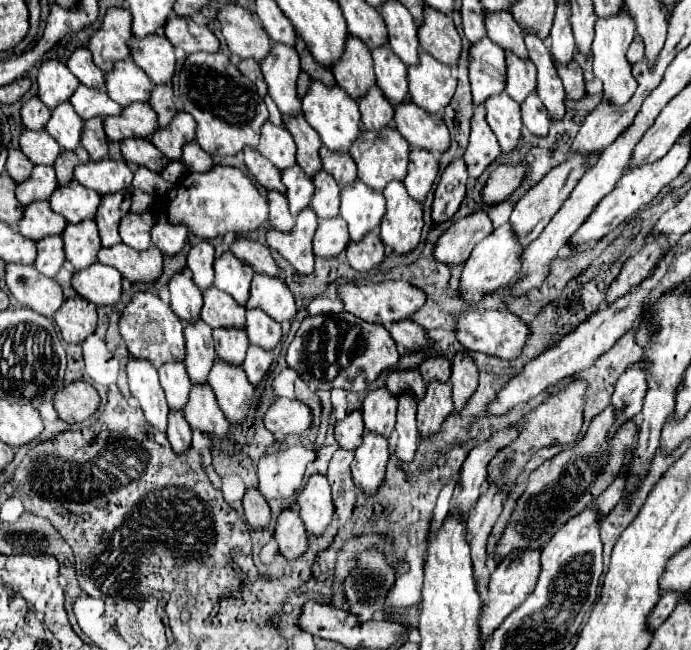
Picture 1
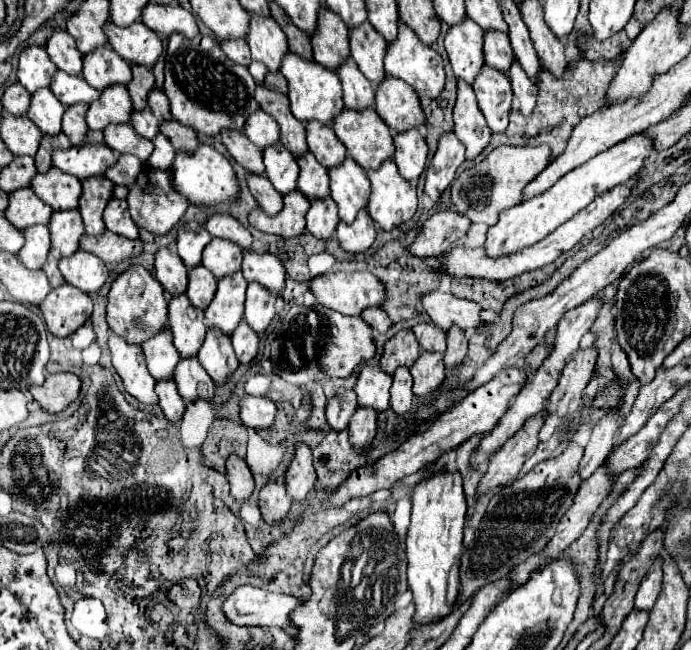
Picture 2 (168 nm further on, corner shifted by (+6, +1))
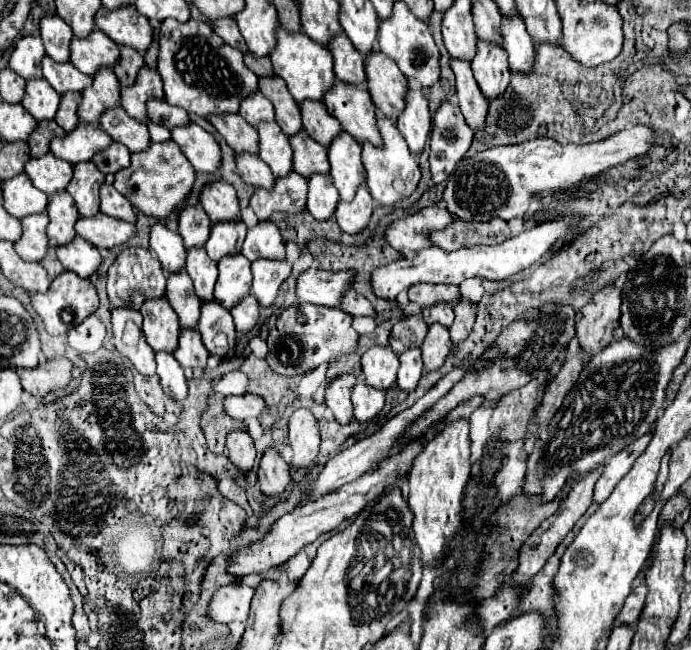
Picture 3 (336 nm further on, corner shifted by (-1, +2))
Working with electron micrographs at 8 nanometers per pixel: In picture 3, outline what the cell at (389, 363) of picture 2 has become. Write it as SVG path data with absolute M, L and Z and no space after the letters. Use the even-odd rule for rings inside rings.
M404 316L400 318L390 334L390 342L412 342L414 346L420 346L426 336L426 322L422 316Z

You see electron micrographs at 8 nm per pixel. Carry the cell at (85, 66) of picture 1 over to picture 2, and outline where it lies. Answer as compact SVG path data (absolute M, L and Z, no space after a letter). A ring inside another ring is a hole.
M55 31L49 37L47 53L51 61L65 73L81 77L83 75L83 55L75 47L75 39L67 31Z

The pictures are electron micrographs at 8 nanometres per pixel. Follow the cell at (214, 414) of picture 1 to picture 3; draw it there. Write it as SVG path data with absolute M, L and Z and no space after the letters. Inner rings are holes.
M180 330L178 350L174 358L182 364L182 368L206 368L208 350L202 346L202 338L198 330Z

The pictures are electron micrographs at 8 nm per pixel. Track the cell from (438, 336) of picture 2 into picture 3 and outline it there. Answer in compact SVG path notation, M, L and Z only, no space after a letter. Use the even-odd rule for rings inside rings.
M440 302L438 306L430 306L430 308L424 308L424 320L428 324L434 324L434 322L440 322L444 326L450 326L452 320L454 320L454 310L450 304L446 302Z

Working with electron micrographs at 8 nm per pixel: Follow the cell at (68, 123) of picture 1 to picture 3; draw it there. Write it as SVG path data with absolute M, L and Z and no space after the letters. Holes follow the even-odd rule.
M44 78L26 80L26 94L20 104L36 120L52 120L58 110L58 102L60 102L60 94Z

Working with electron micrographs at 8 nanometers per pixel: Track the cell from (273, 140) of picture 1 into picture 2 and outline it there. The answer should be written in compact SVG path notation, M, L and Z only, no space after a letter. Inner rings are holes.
M257 111L247 117L245 135L263 151L265 147L279 143L279 125L265 111Z

